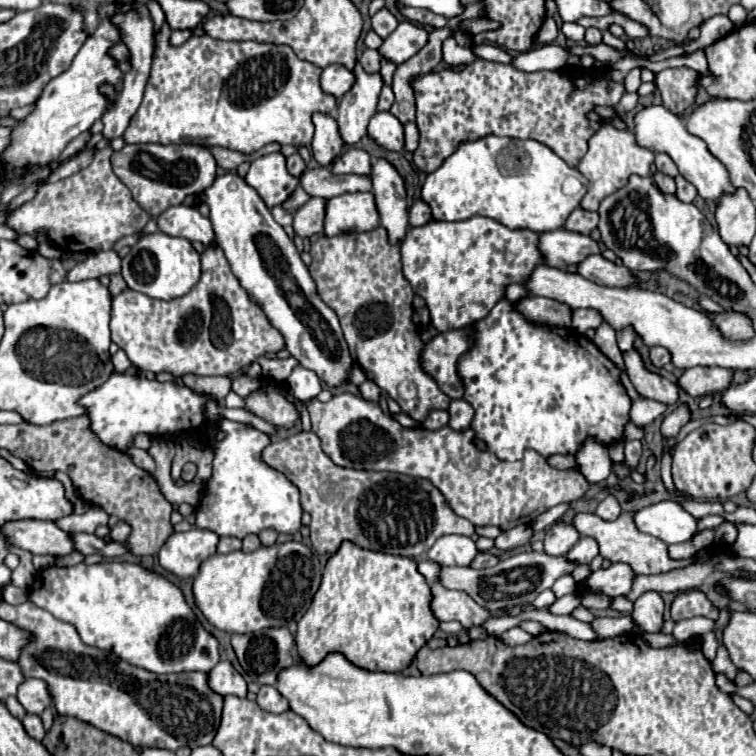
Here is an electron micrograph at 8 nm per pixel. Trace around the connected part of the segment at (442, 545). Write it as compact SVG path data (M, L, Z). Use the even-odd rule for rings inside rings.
M464 535L440 537L434 543L434 547L428 551L428 559L442 567L452 567L452 565L466 567L474 561L476 555L478 555L478 549L476 549L474 541Z

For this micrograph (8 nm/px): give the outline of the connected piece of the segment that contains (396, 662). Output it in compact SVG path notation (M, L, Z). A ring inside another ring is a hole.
M344 541L328 559L322 585L298 623L298 655L306 665L316 665L330 651L340 651L368 671L398 673L438 629L430 603L430 585L412 557L386 555Z

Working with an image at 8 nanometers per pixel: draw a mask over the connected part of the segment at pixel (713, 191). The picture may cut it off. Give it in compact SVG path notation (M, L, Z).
M650 105L650 107L642 109L634 121L636 121L634 135L636 135L638 145L648 147L654 153L668 153L674 159L674 163L678 165L680 175L696 187L696 191L702 199L716 203L722 195L736 193L736 187L732 185L726 167L706 149L706 143L700 137L694 137L692 133L688 133L688 129L684 127L684 121L680 121L666 107Z

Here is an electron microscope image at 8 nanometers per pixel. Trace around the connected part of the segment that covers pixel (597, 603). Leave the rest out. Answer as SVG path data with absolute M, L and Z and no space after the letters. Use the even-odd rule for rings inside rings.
M582 595L580 605L586 609L608 609L610 597L606 597L606 595Z

